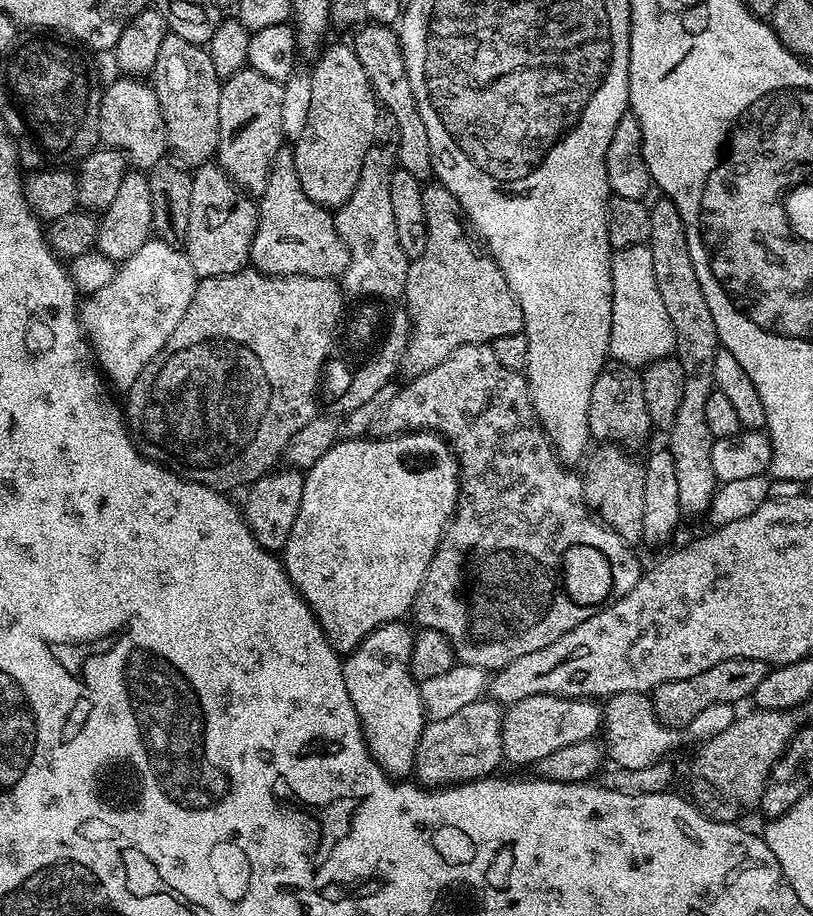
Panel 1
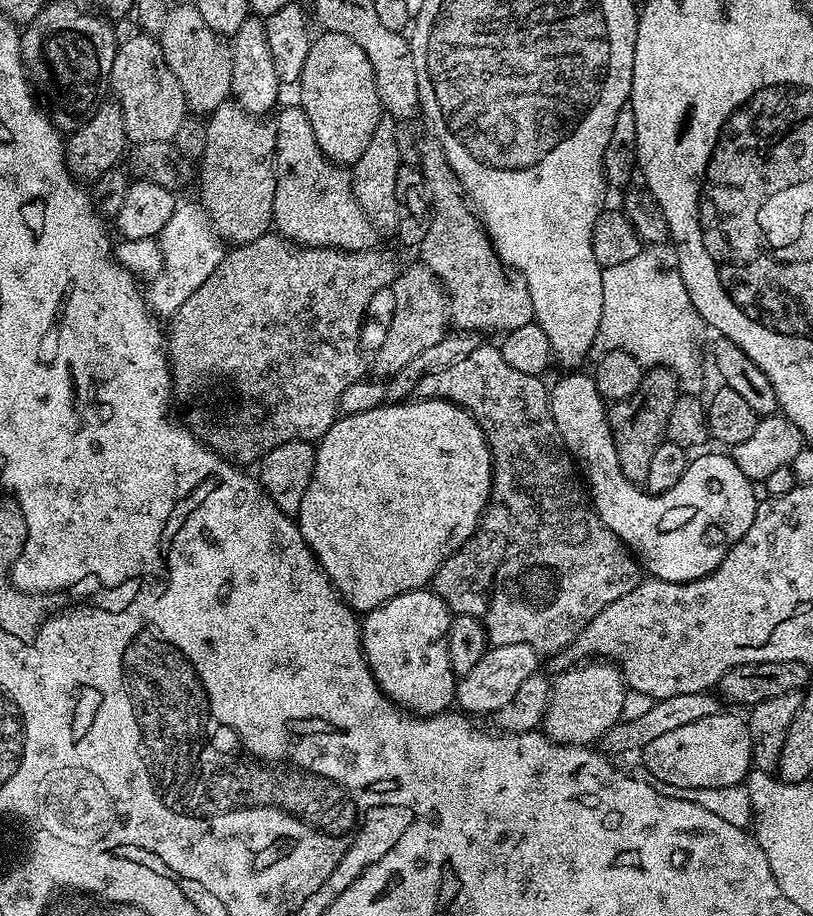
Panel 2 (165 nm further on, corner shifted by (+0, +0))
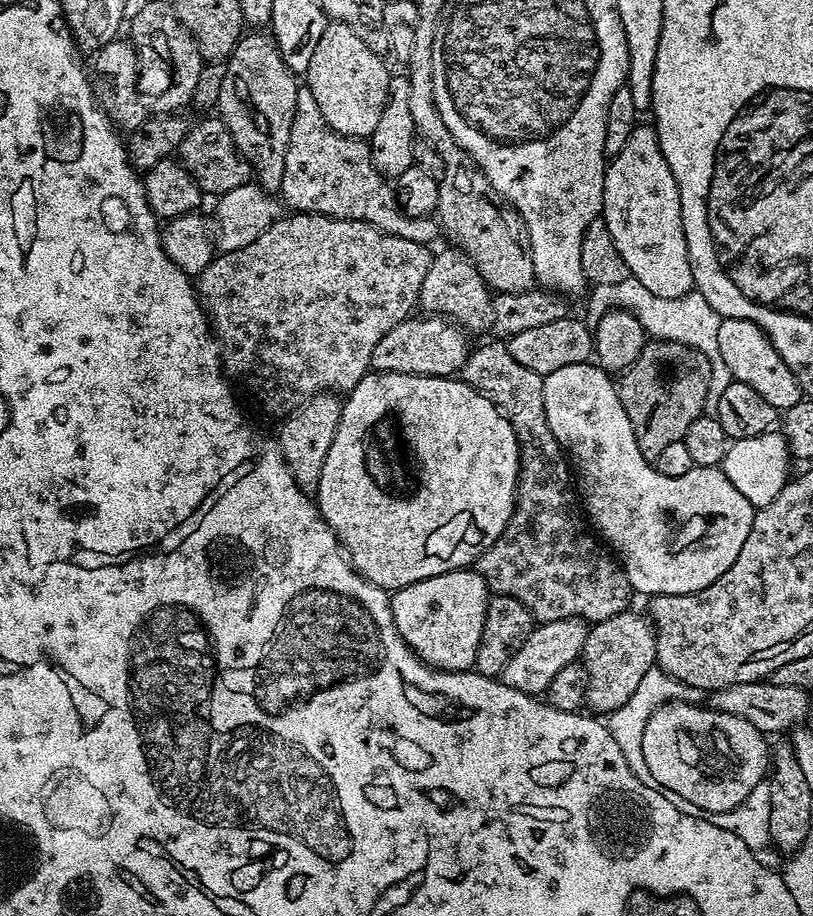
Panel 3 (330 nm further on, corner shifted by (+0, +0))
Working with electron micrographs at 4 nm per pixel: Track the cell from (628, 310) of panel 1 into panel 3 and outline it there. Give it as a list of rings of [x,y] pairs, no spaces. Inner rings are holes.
[[[631,278],[614,282],[614,286],[598,284],[591,291],[588,316],[586,315],[589,325],[595,326],[613,308],[623,308],[624,311],[634,314],[634,318],[638,318],[638,322],[649,337],[685,344],[706,356],[710,362],[710,382],[704,415],[715,416],[722,393],[726,390],[726,386],[732,384],[733,379],[730,370],[726,370],[726,362],[722,362],[722,353],[718,351],[718,326],[722,317],[712,309],[710,302],[706,302],[706,298],[702,298],[702,294],[695,290],[686,293],[682,298],[658,298],[658,294],[650,294],[650,290],[642,286],[642,282]]]

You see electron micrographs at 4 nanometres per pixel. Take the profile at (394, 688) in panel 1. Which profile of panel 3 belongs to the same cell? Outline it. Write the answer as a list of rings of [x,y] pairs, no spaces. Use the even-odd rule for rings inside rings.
[[[459,568],[456,572],[438,574],[395,589],[390,599],[394,626],[398,626],[398,634],[402,634],[419,660],[444,672],[467,672],[475,665],[490,599],[488,584],[479,572]]]

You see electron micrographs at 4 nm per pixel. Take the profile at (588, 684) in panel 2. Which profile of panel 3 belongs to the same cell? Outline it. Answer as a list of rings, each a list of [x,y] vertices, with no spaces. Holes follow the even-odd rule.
[[[632,611],[619,612],[605,620],[595,621],[589,627],[582,663],[588,675],[584,698],[593,713],[607,714],[622,706],[622,702],[634,694],[638,682],[642,682],[642,674],[656,664],[656,629],[643,611]]]

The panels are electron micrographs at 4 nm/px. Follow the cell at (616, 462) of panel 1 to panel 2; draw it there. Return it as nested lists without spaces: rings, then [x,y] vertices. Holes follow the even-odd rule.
[[[649,368],[634,394],[624,400],[615,401],[608,408],[608,425],[614,434],[614,446],[618,450],[618,466],[622,474],[635,484],[643,485],[646,474],[650,474],[650,461],[654,450],[664,443],[668,434],[670,410],[682,394],[681,381],[668,368]]]

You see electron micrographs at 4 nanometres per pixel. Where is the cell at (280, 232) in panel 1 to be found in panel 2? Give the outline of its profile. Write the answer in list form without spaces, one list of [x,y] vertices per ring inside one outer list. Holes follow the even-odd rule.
[[[292,102],[275,113],[276,125],[276,185],[274,186],[274,210],[272,222],[275,231],[286,240],[306,248],[345,248],[347,252],[365,252],[379,245],[381,229],[366,218],[362,206],[352,193],[352,173],[347,167],[333,164],[322,154],[314,138],[314,129],[310,127],[310,118],[306,118],[299,103]]]

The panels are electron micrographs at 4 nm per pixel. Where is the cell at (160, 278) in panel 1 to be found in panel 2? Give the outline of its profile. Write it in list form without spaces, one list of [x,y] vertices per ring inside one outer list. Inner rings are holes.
[[[196,202],[177,203],[174,214],[170,214],[170,222],[166,222],[158,239],[164,259],[162,274],[158,274],[158,278],[147,285],[146,299],[157,317],[171,318],[176,315],[182,302],[186,302],[186,298],[190,298],[190,294],[194,294],[194,290],[198,290],[198,286],[202,286],[202,282],[214,274],[218,262],[222,262],[226,244],[212,228],[208,213]]]

